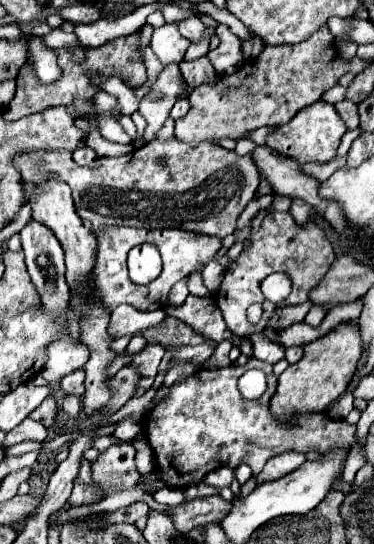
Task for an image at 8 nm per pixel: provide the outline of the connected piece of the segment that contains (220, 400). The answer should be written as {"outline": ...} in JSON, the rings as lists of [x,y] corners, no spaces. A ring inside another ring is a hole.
{"outline":[[[250,359],[242,367],[200,369],[192,377],[170,387],[170,393],[142,417],[142,429],[156,455],[156,475],[166,487],[186,487],[200,483],[210,471],[220,467],[236,469],[246,463],[258,475],[264,463],[286,451],[318,451],[330,453],[332,449],[350,449],[356,445],[356,427],[346,421],[332,421],[326,413],[294,415],[290,423],[280,423],[270,413],[270,397],[276,393],[272,365]],[[248,369],[266,373],[268,389],[260,399],[246,401],[238,391],[238,379]]]}

